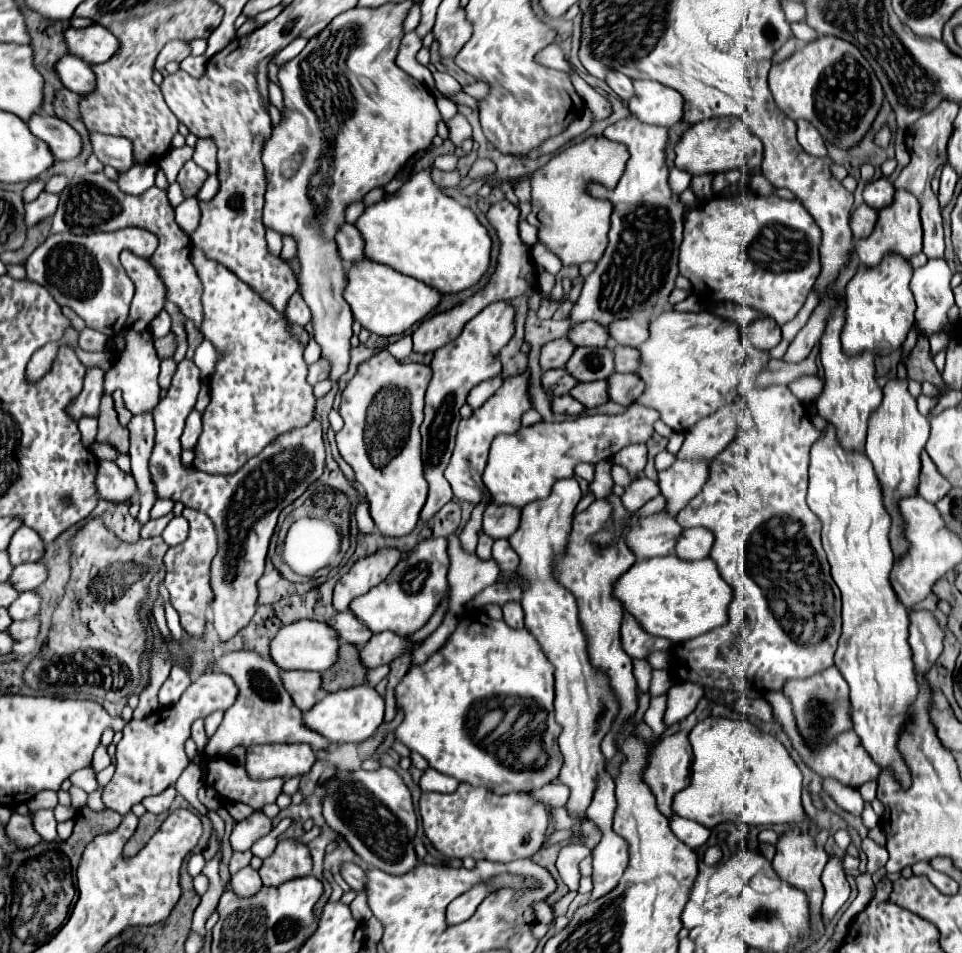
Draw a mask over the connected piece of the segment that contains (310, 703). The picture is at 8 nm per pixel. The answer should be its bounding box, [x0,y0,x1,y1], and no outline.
[281,670,321,712]

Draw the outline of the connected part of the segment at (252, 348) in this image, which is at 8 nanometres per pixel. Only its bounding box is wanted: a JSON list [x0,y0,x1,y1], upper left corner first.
[191,248,315,474]

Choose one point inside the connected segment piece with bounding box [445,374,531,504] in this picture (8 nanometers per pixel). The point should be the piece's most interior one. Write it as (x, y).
(501, 414)

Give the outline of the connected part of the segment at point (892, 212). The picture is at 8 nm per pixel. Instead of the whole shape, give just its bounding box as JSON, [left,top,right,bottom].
[855,188,923,266]

